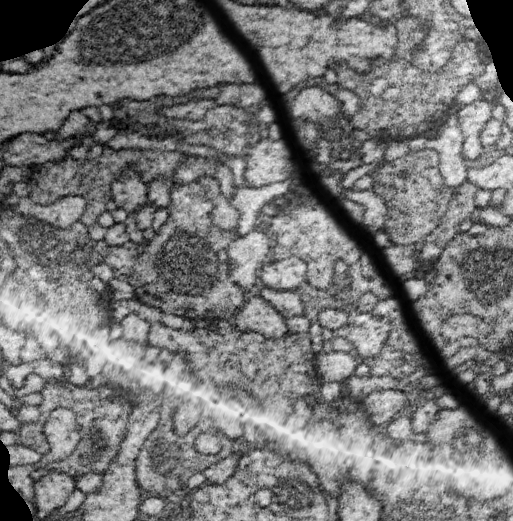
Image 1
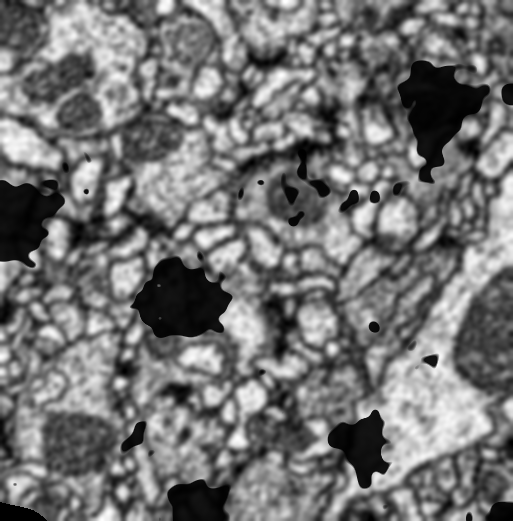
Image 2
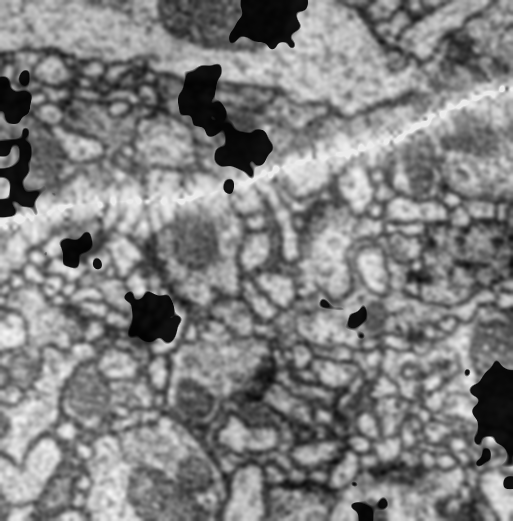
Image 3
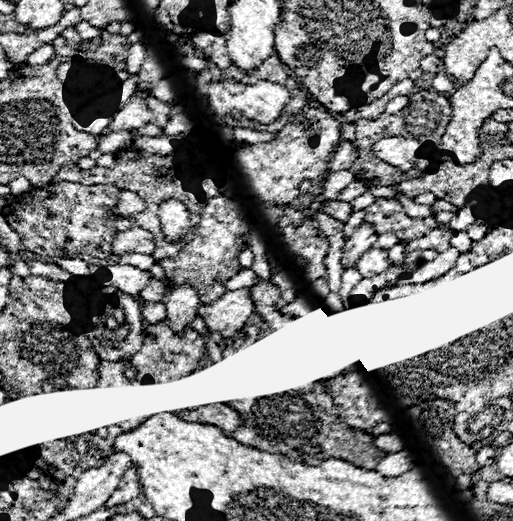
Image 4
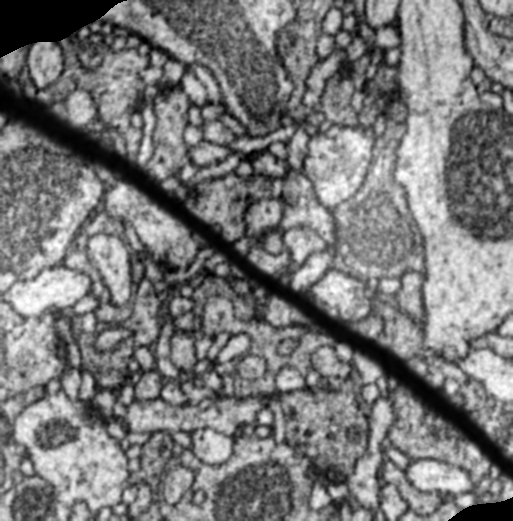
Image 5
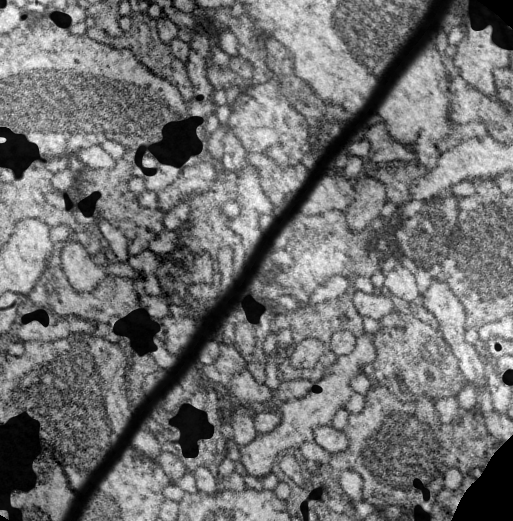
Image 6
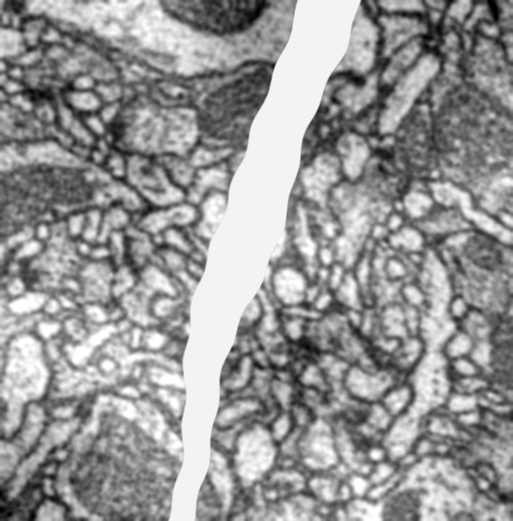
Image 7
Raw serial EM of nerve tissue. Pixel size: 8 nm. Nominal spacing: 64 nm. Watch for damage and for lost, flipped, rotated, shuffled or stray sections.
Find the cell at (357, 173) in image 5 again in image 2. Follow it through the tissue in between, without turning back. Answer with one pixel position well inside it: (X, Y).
(396, 222)

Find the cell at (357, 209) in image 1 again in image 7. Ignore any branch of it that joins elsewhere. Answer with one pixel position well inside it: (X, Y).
(409, 239)

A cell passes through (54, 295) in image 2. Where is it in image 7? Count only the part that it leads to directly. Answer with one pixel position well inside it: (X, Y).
(379, 418)

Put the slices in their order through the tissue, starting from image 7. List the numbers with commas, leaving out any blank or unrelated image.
7, 6, 5, 4, 3, 2, 1

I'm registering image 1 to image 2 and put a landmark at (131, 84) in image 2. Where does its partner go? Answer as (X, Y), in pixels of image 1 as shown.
(236, 470)

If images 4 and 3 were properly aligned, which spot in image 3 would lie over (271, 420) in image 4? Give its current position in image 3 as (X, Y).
(249, 118)

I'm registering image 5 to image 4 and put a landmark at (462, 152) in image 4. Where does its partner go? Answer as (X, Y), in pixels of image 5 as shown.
(79, 113)

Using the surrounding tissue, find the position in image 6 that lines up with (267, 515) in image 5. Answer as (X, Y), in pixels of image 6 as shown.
(422, 458)

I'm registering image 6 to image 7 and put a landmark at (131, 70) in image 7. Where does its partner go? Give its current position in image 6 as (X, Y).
(276, 56)

